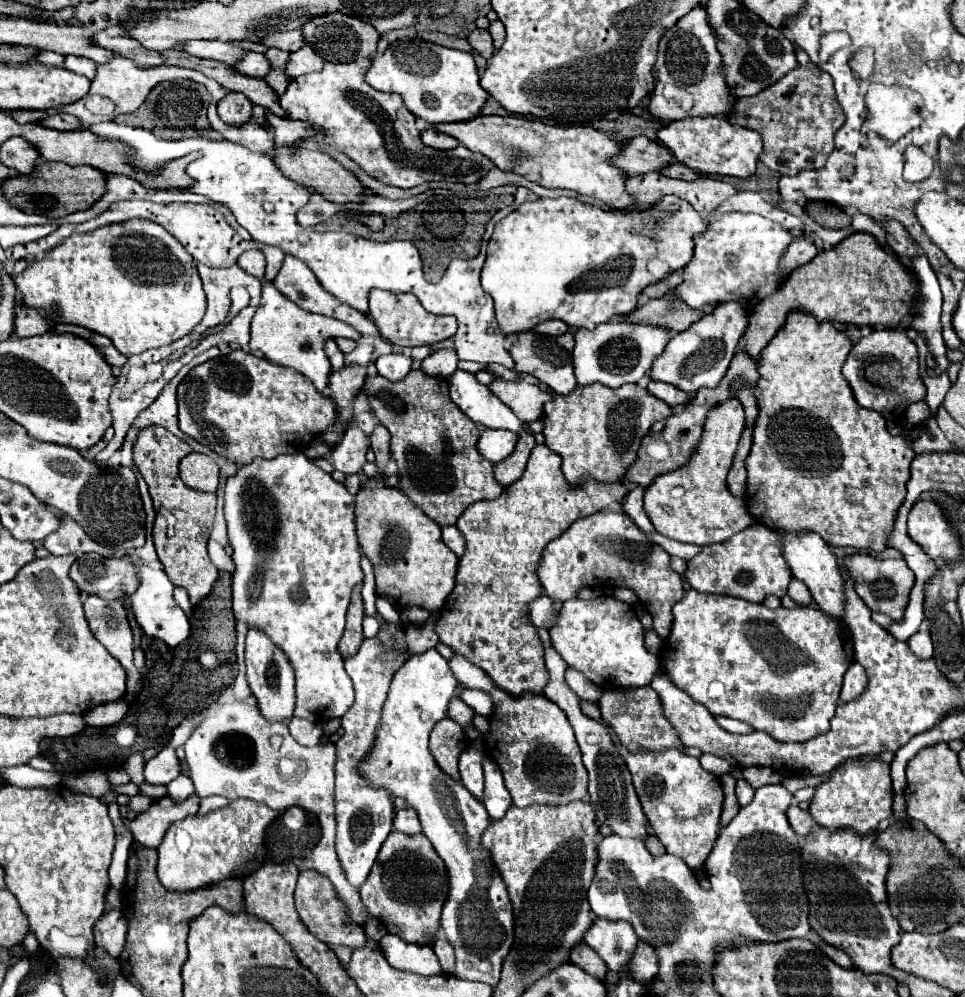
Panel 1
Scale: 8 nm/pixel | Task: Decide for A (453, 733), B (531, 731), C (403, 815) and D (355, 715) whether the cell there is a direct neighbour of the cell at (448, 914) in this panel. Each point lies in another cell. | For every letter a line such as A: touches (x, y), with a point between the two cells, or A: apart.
A: touches (433, 756)
B: touches (455, 677)
C: touches (417, 816)
D: touches (378, 724)

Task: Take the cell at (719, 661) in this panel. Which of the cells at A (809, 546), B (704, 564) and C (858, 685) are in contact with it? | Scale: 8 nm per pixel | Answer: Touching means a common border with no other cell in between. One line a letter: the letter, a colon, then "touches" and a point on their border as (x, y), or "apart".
A: touches (825, 613)
B: touches (726, 594)
C: touches (842, 681)

